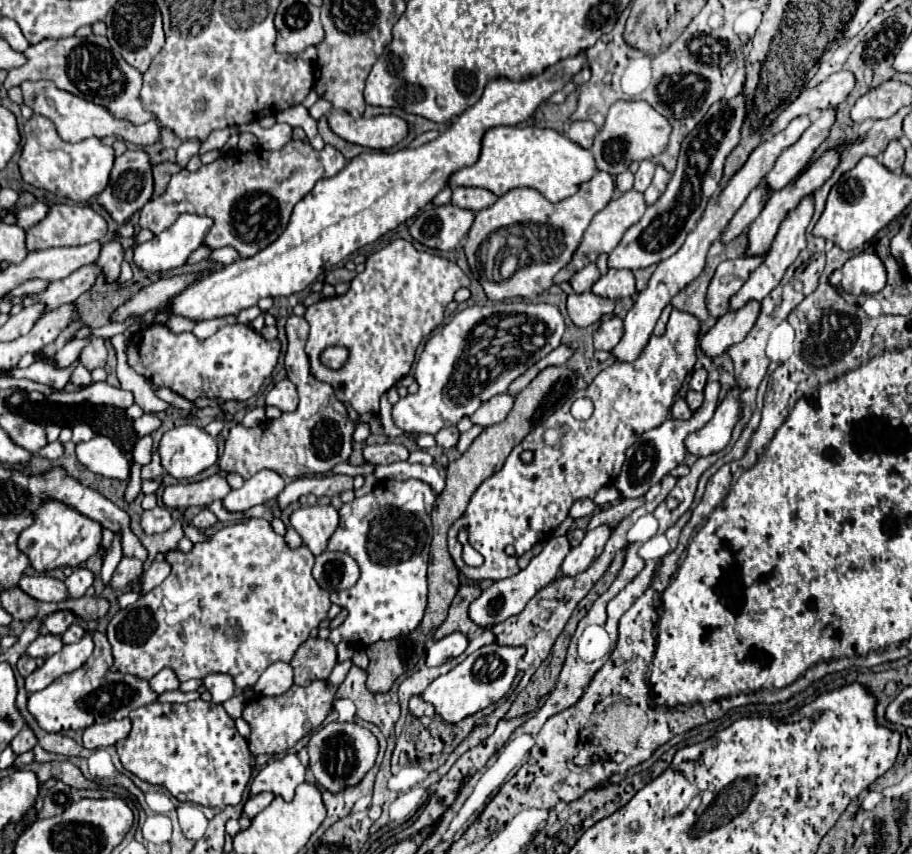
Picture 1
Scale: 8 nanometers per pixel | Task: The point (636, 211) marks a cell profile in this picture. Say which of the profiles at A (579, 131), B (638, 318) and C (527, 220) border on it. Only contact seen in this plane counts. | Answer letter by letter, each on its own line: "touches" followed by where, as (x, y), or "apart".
A: apart
B: apart
C: touches (580, 241)

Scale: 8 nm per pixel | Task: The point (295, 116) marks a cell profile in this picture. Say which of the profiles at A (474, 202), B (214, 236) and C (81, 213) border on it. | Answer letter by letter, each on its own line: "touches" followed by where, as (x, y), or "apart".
A: apart
B: touches (313, 146)
C: apart

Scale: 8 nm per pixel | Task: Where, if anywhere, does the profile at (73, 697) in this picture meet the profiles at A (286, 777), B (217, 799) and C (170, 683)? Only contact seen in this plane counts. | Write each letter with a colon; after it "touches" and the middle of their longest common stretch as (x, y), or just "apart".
A: apart
B: touches (141, 706)
C: touches (152, 688)

